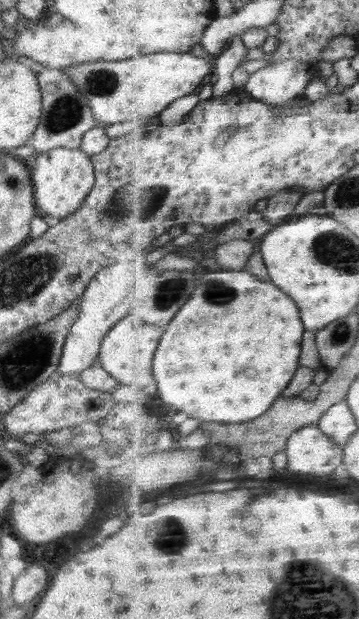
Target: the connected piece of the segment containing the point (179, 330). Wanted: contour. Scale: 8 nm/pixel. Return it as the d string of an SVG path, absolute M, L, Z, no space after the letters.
M223 268L221 272L211 272L207 276L201 278L203 282L193 294L193 300L189 300L189 304L185 304L185 308L179 312L177 320L173 320L173 324L167 327L165 340L161 342L161 348L157 352L157 360L155 360L154 375L157 376L158 384L156 389L155 403L167 402L179 410L189 412L195 418L201 418L208 425L214 423L243 423L254 421L263 416L276 402L279 396L283 396L285 390L292 383L297 371L300 369L301 356L303 352L303 340L305 340L306 327L301 318L301 310L297 306L297 302L285 294L281 288L277 288L273 282L265 282L259 276L253 276L247 270L231 270Z

